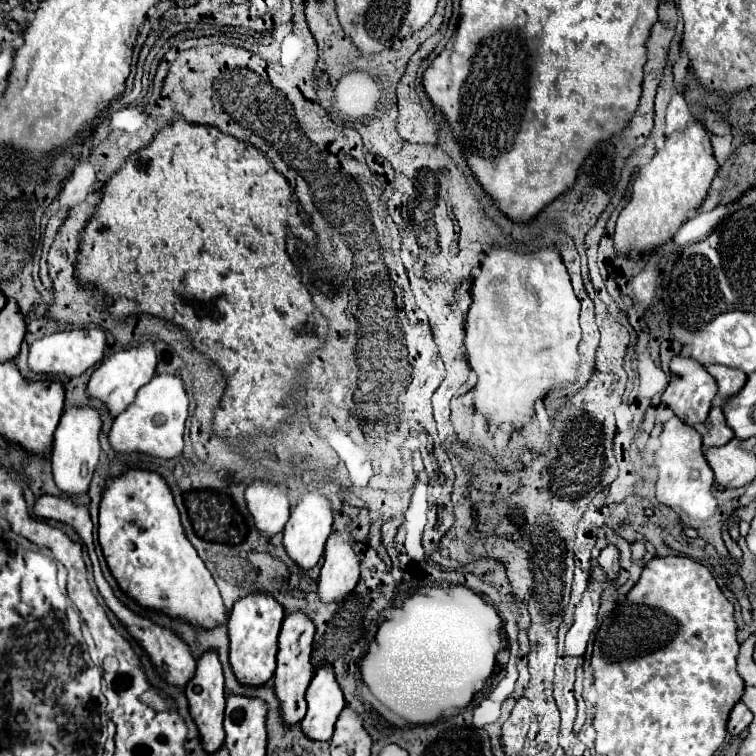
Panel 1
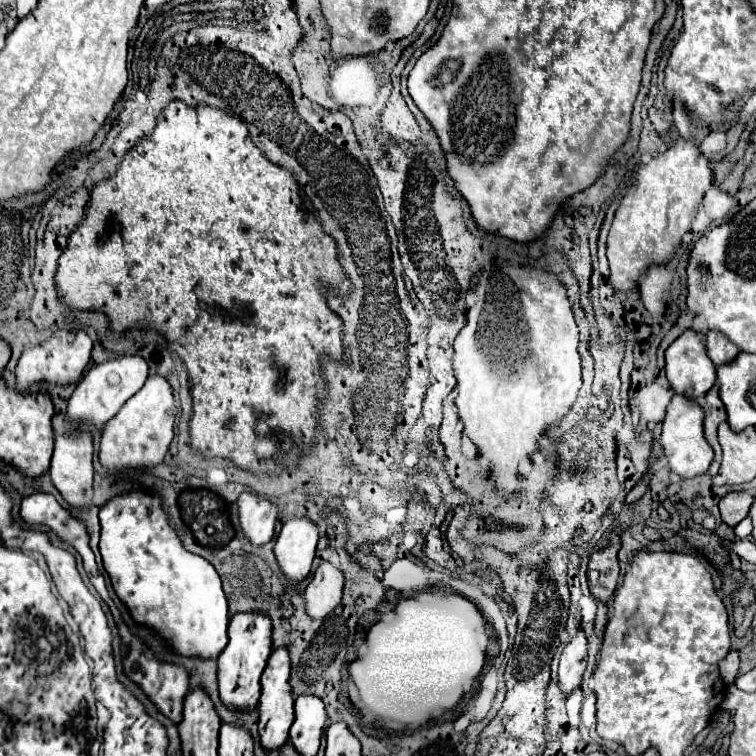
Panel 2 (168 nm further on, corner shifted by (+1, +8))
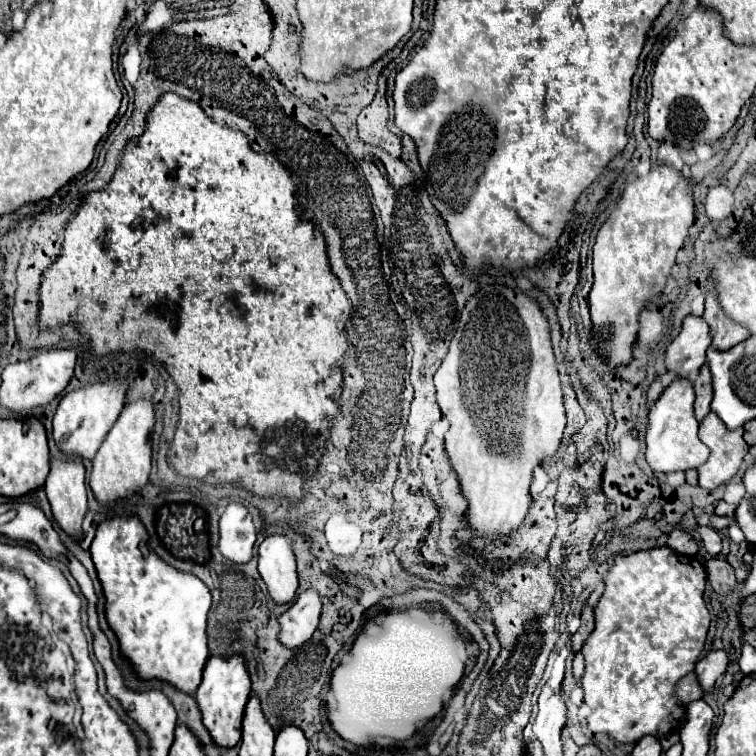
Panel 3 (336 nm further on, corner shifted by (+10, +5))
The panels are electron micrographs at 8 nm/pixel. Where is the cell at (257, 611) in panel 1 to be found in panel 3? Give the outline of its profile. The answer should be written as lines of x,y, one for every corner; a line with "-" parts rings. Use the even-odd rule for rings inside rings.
212,655
208,659
206,671
202,673
202,683
196,691
196,699
202,711
202,721
218,745
232,747
234,743
238,743
242,733
244,707
248,703
250,691
252,691
252,681
244,655
230,655
230,657

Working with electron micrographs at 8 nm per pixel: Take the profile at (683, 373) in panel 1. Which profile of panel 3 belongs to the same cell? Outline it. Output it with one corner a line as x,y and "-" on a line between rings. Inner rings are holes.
688,315
682,323
680,335
666,349
666,357
664,357
666,371
670,371
682,379
690,379
694,383
700,373
700,367
706,363
706,349
708,347
710,347
710,331
706,331
706,321
702,317

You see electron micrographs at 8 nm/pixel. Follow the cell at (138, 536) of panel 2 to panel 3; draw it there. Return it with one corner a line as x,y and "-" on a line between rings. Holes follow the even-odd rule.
136,515
110,517
102,521
90,545
90,555
106,595
106,619
118,635
122,653
132,661
134,671
142,679
162,679
176,685
180,691
194,693
202,681
204,665
210,657
208,649
208,611
212,607
212,595
206,583
188,571
170,567
148,545
148,533

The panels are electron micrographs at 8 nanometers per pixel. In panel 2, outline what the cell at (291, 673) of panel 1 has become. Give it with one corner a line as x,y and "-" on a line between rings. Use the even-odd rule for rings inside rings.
287,648
273,650
267,668
261,676
261,698
259,698
259,742
263,750
277,750
281,748
289,738
289,728
295,720
295,702
291,696
289,686
289,652
-
271,724
271,726
267,726

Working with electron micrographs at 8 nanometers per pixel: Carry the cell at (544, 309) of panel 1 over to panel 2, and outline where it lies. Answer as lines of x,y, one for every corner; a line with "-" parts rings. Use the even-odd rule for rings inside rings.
503,264
501,270
505,272
505,278
481,278
481,286
477,290
477,302
469,308
467,312
467,324
465,328
457,334
455,338
455,354
453,354
453,374
457,378
457,410
459,410
459,418
465,424
465,434
467,438
477,446
477,452
481,458
489,460
489,472
491,472
491,480
497,486
497,492
503,496
515,496
519,492
519,462
531,458
537,452
537,442
539,438
551,428
555,426
559,420
563,420
567,416
567,412
571,410
571,404
577,398
577,392
581,388
581,358
577,352
577,344
579,344
579,332
577,332
577,324
571,312
571,304
567,300
567,288
549,272
545,270
535,270
535,268
525,268
525,266
511,266
511,264

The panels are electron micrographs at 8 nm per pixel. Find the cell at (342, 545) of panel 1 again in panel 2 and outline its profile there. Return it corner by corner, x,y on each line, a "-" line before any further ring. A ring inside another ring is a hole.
321,564
305,588
307,616
311,616
311,620
329,616
341,602
341,590
343,574
331,564

